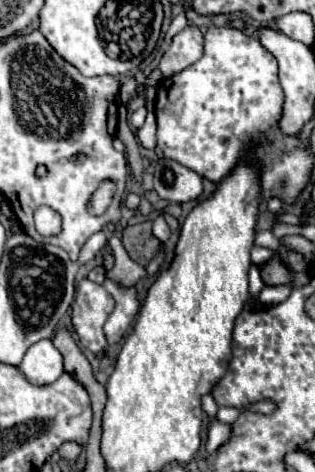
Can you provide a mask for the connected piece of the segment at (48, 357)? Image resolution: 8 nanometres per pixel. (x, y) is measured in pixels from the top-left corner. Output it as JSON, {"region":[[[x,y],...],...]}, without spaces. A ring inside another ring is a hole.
{"region":[[[41,339],[39,343],[27,349],[19,365],[21,373],[33,385],[49,385],[61,377],[63,369],[63,355],[55,349],[51,339]]]}

